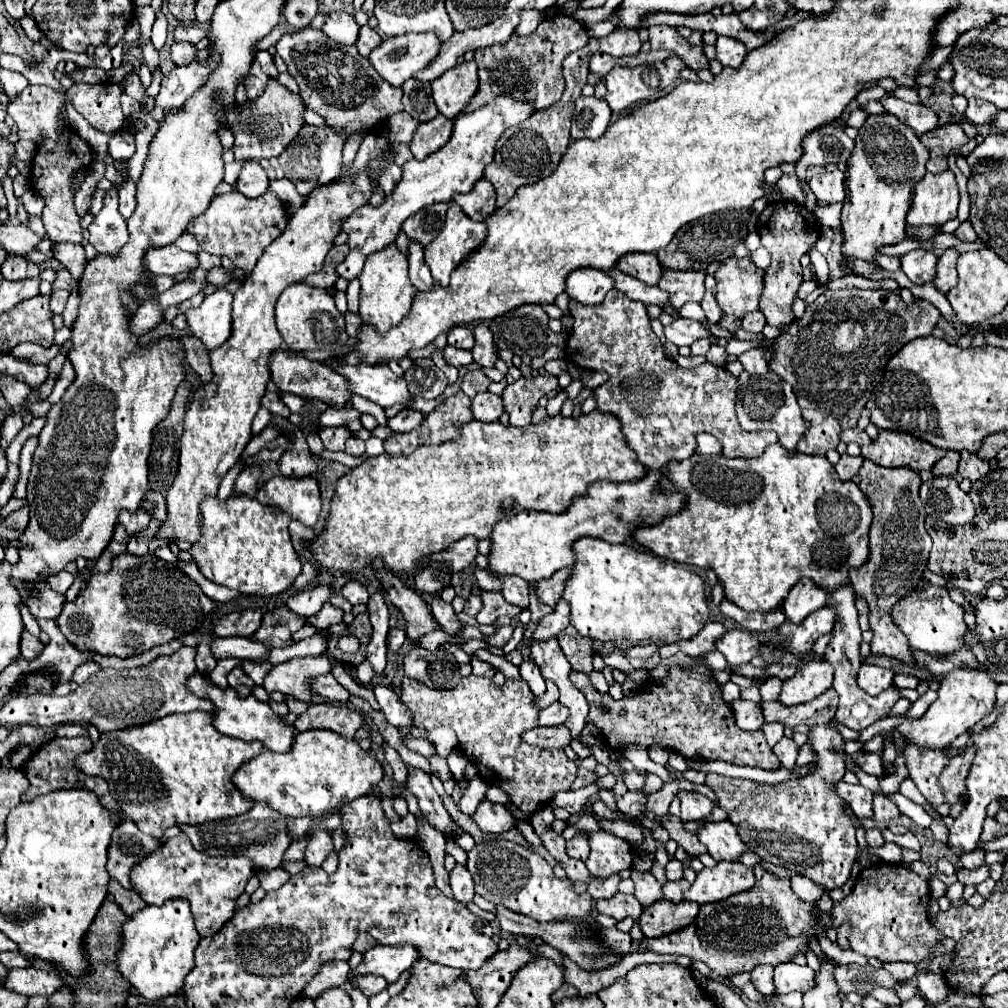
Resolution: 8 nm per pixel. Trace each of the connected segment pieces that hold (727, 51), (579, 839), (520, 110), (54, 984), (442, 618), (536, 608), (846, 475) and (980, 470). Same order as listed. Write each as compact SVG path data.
M717 37L717 43L715 43L715 49L717 49L717 61L723 65L723 67L739 67L747 55L747 49L741 41L735 41L733 37Z
M581 831L573 839L567 841L567 855L569 857L585 861L587 853L589 853L589 831Z
M503 97L503 99L489 101L489 105L483 105L473 113L459 115L455 119L455 129L447 145L443 145L439 151L431 153L431 157L423 161L417 161L417 159L407 161L403 165L403 177L397 181L393 193L385 195L379 207L361 205L349 219L345 219L341 229L349 235L347 243L351 251L345 257L345 261L335 267L337 275L347 281L357 279L361 275L365 257L395 243L401 231L401 225L407 217L417 213L421 207L429 207L441 201L449 203L455 193L469 193L473 189L473 183L483 177L483 169L491 163L491 157L495 155L495 141L499 139L499 135L507 127L517 125L527 117L531 117L531 113L535 113L531 105L519 105L511 101L511 97Z
M11 969L5 979L5 987L19 995L45 995L51 997L61 985L55 973L39 973L37 969Z
M435 597L433 603L431 603L431 609L433 609L435 621L439 623L439 627L445 633L449 633L449 635L457 635L459 633L461 623L459 623L459 619L457 619L457 615L455 615L455 611L453 611L453 607L449 603L443 603L439 597Z
M531 593L531 605L529 605L529 611L531 611L531 621L535 621L535 623L537 623L541 617L549 615L549 613L553 611L553 607L543 605L543 603L535 597L535 593Z
M845 453L845 455L841 455L839 463L835 465L835 471L837 471L837 475L839 475L841 481L849 481L849 479L853 479L857 475L861 463L863 463L861 455L859 457L851 457L851 455Z
M961 453L961 461L959 461L959 475L969 479L969 481L979 481L983 477L987 477L991 471L989 463L979 459L975 453Z

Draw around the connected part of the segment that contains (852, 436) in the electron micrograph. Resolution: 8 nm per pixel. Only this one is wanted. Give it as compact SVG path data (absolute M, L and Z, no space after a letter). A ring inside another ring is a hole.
M859 427L841 431L841 441L843 441L843 443L857 443L857 445L867 445L867 443L871 443L869 435L867 435L865 431L861 431Z

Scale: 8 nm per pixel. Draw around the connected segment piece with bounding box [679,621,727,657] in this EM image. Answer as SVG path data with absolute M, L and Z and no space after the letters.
M709 621L699 635L687 639L687 641L681 641L679 647L685 655L691 655L691 657L697 657L705 651L715 651L715 637L719 637L719 633L725 633L727 627L719 621Z

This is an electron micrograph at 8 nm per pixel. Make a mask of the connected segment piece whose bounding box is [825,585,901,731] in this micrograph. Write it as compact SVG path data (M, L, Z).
M841 585L835 591L831 591L829 595L829 605L835 609L837 617L835 617L835 627L833 627L833 637L825 649L825 659L833 665L835 669L835 681L833 681L833 689L839 695L839 707L835 713L835 719L845 725L851 727L855 731L859 731L857 727L869 727L871 723L875 723L879 717L883 717L893 703L901 697L899 691L895 687L883 691L881 695L873 697L867 695L863 689L859 689L857 685L857 667L859 667L859 645L861 645L861 629L857 623L857 613L855 613L855 591L851 589L851 585Z

